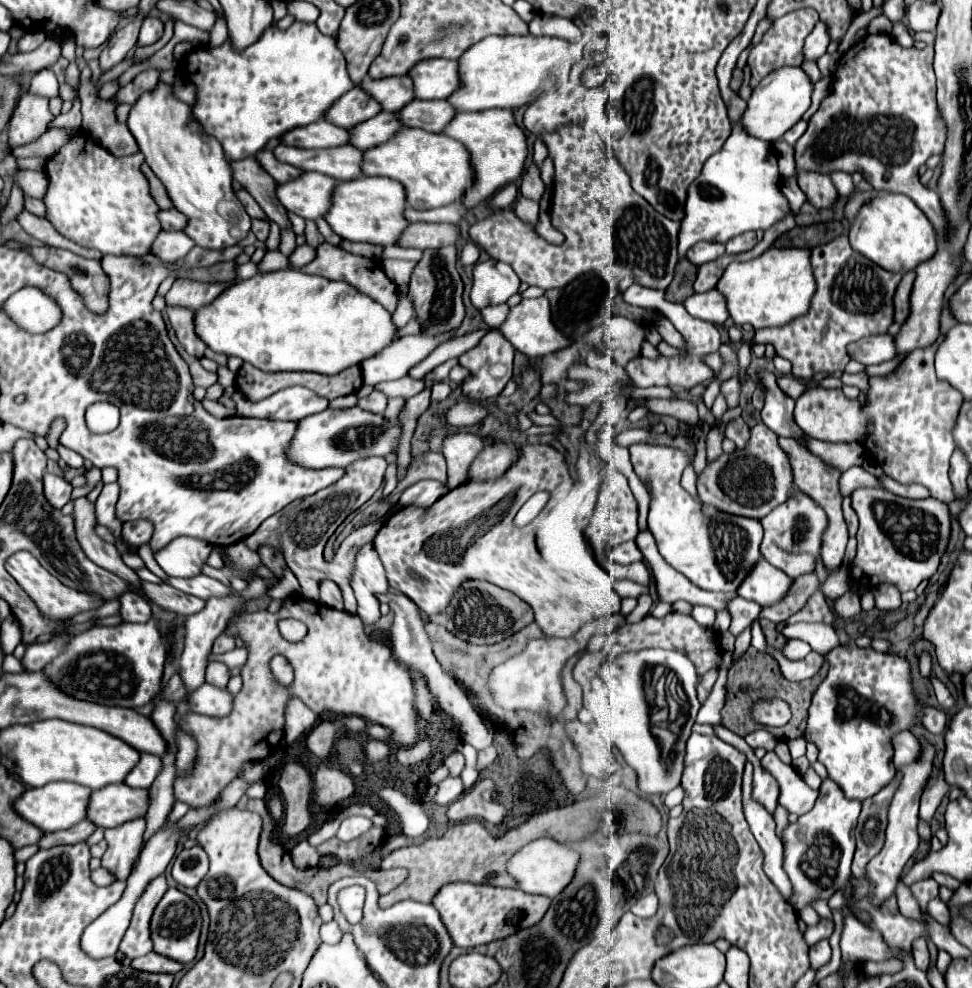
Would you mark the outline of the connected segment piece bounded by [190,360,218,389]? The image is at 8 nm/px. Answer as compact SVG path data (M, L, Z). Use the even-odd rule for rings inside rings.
M192 362L190 364L190 374L192 374L192 380L194 380L194 386L203 387L205 389L211 386L211 380L217 380L216 373L208 372L206 369L200 366L200 362Z

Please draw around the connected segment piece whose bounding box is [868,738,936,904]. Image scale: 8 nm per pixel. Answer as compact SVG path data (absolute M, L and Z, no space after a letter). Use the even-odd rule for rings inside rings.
M918 738L920 742L920 756L916 762L902 766L902 778L898 784L898 792L894 792L892 802L888 806L888 828L886 828L886 844L878 856L874 856L868 864L868 880L876 884L874 896L876 904L882 902L886 896L890 896L898 884L898 878L902 874L904 864L910 860L910 856L916 852L920 844L918 836L918 800L922 796L922 790L926 786L926 780L932 772L932 762L934 762L934 746L926 738Z

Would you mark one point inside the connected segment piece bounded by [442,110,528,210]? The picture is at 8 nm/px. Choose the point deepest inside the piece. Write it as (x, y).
(497, 147)

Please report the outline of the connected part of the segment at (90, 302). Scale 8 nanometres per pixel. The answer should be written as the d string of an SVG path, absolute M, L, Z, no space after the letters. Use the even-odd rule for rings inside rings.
M28 244L22 250L26 254L30 254L38 264L66 274L72 282L72 288L82 296L82 300L84 300L86 308L90 308L90 312L104 314L108 310L110 280L102 272L98 260L86 260L68 250L52 248L52 246Z

